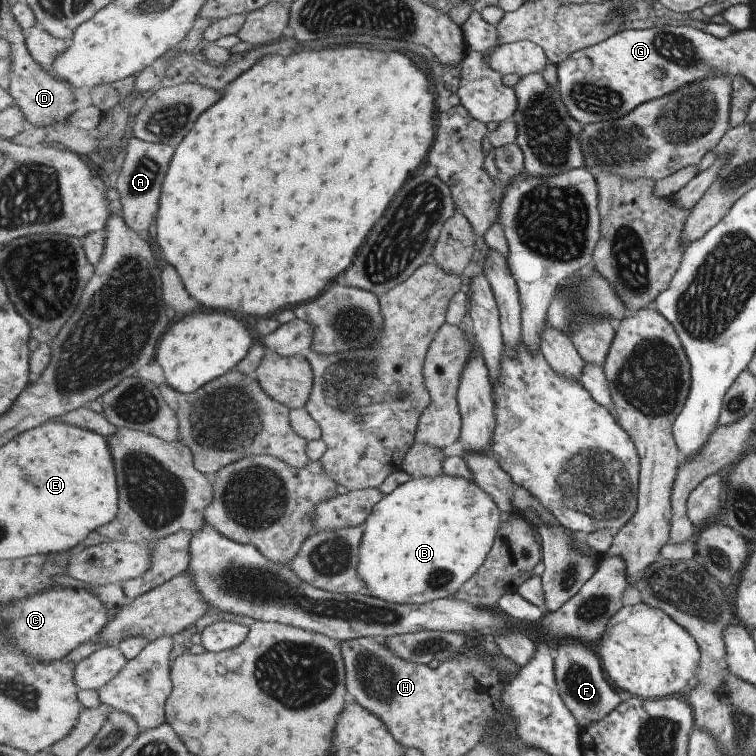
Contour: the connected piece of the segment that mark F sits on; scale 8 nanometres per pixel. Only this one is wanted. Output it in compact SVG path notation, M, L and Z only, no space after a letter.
M567 639L556 646L558 654L555 668L560 697L565 701L571 714L575 715L581 728L585 730L589 725L599 722L611 714L622 703L621 696L605 680L604 666L601 666L595 648L577 639Z

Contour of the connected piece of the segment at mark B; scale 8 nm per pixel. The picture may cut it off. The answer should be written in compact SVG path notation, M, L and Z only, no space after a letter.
M443 473L438 477L421 477L402 484L383 497L363 524L365 532L358 571L366 582L364 593L399 604L423 604L453 597L490 555L501 528L501 511L494 498L467 477Z

